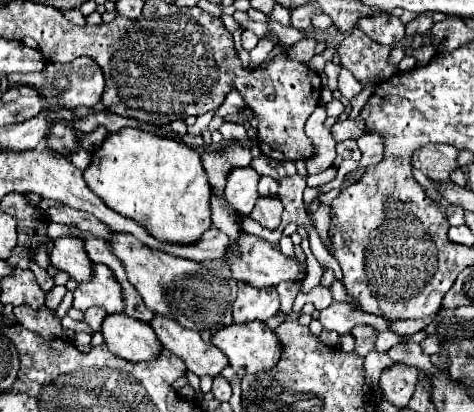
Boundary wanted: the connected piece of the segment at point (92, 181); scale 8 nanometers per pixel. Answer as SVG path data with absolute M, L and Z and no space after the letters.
M121 129L105 139L83 173L89 189L123 217L137 221L161 243L191 245L211 227L211 189L197 153L173 139Z

